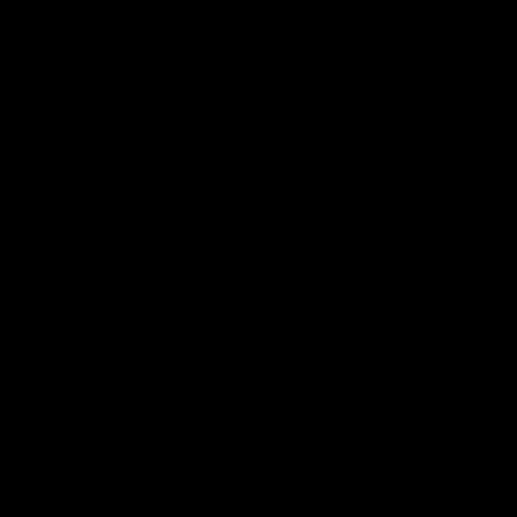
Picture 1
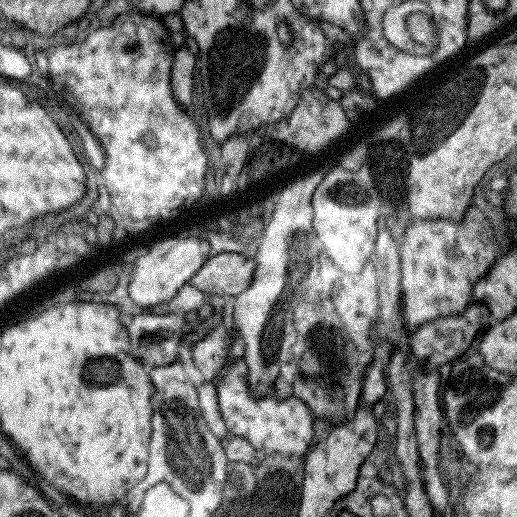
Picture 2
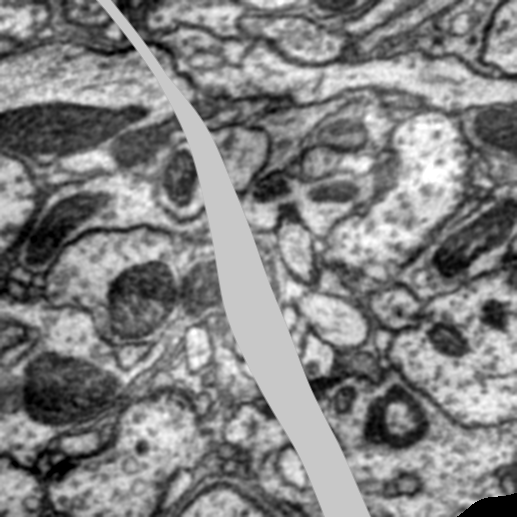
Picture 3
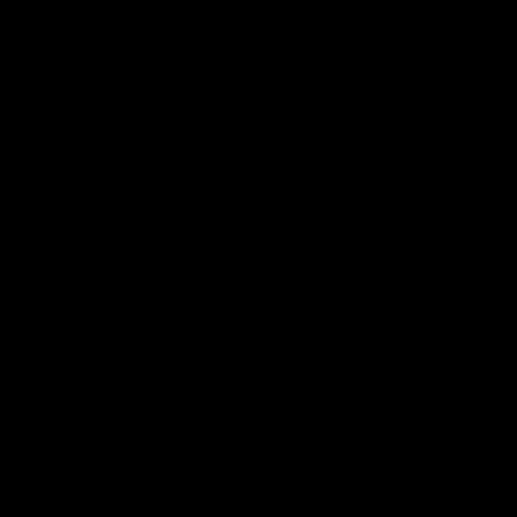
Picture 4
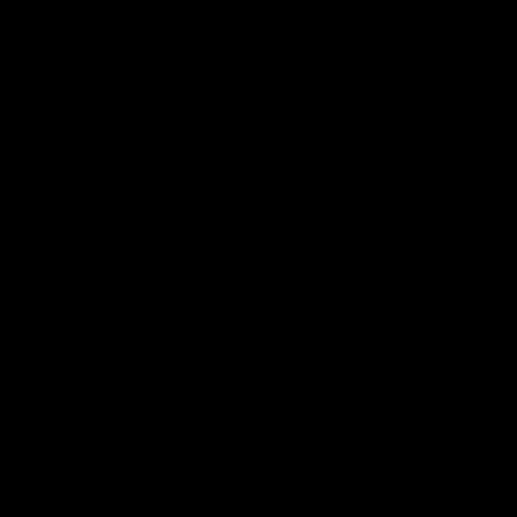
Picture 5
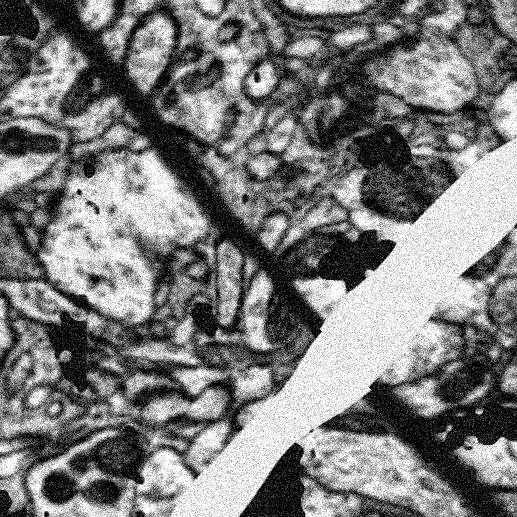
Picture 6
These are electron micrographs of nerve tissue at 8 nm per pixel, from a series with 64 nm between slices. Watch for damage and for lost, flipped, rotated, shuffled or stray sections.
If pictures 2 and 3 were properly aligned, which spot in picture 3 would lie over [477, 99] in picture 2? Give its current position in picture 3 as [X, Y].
[22, 106]

